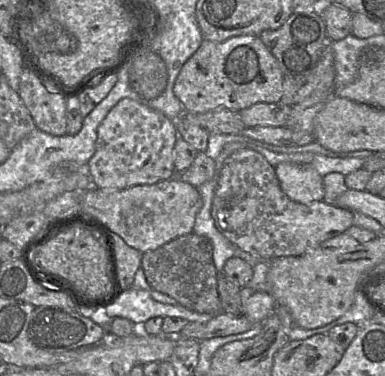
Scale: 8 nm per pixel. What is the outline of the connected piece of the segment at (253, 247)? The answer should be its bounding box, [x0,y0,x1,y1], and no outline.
[193,149,354,273]

